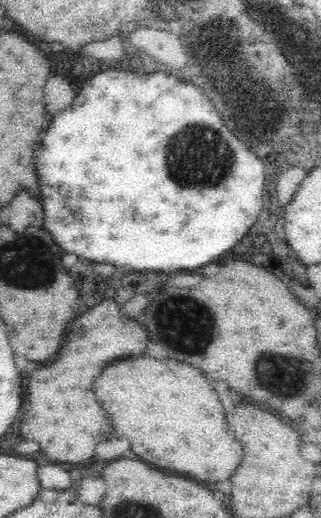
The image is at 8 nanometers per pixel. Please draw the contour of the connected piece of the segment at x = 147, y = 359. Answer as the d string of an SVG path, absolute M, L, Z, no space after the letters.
M140 354L140 356L128 356L128 358L122 358L122 360L114 360L110 362L108 366L102 368L102 372L94 378L94 384L92 384L92 390L94 390L94 396L98 400L98 404L108 412L110 420L112 420L112 426L114 426L114 432L120 436L120 438L128 438L130 444L132 444L132 450L146 462L152 462L152 464L158 464L158 466L164 466L164 468L170 468L170 470L176 470L176 472L182 472L182 474L188 474L188 476L194 476L198 480L224 480L228 478L234 468L238 466L240 458L242 458L242 448L240 448L240 442L228 434L227 424L225 416L223 415L222 405L216 390L212 387L212 380L208 378L199 368L194 365L188 364L182 360L174 360L174 358L152 358L148 354Z

